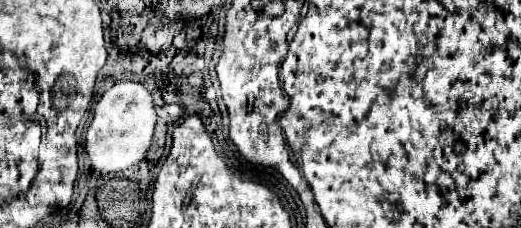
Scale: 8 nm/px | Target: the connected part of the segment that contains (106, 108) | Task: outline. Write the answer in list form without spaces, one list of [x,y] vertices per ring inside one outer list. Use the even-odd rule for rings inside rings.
[[[120,80],[106,90],[94,108],[94,120],[86,132],[86,152],[92,168],[100,174],[114,174],[140,164],[152,144],[156,128],[156,106],[152,94],[138,82]]]

